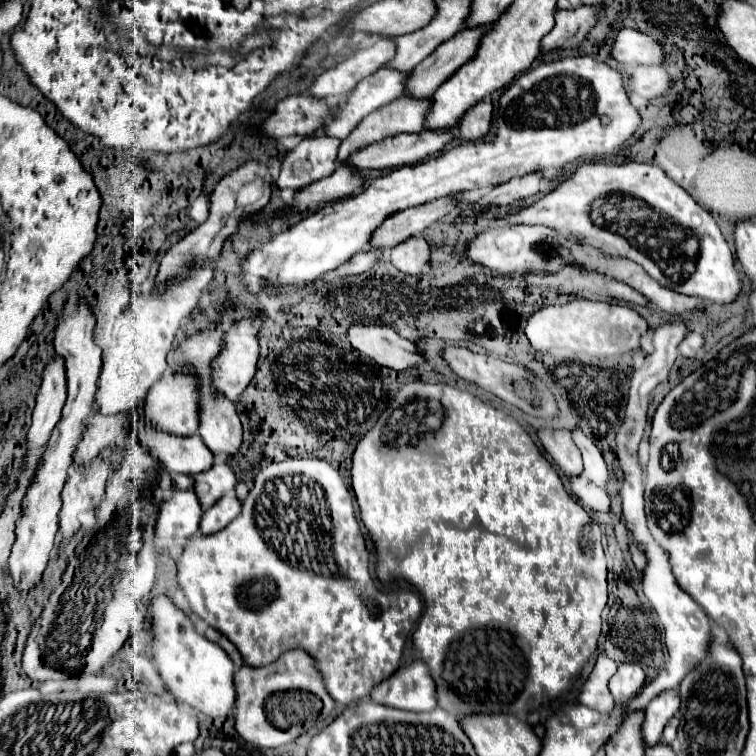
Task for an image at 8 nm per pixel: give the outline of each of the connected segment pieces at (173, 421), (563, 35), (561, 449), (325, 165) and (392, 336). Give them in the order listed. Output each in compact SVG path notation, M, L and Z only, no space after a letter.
M169 371L159 379L149 391L143 407L143 415L155 423L159 429L165 429L175 435L193 435L199 425L199 397L201 397L201 379L193 371Z
M583 5L571 11L555 13L555 27L541 39L541 53L553 49L573 49L587 39L587 33L597 25L603 5Z
M541 427L541 429L537 429L537 437L539 437L543 449L551 455L551 459L561 467L561 471L567 477L583 473L581 453L579 453L577 445L573 443L569 431L553 429L553 427Z
M329 135L305 137L293 151L287 151L277 179L279 189L303 189L313 181L329 177L335 169L339 139Z
M353 325L347 331L347 337L357 351L375 359L379 365L397 371L409 369L423 359L421 349L415 347L415 343L403 339L387 325Z

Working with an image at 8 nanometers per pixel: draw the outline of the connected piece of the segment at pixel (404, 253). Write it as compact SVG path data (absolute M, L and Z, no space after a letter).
M409 237L391 249L391 263L407 275L421 277L431 267L431 247L423 237Z

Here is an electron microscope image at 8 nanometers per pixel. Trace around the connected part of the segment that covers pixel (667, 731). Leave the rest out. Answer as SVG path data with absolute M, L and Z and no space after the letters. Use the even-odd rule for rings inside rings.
M675 715L665 726L662 733L662 740L667 745L671 745L671 743L676 738L678 727L680 725L680 719L681 717L679 715Z

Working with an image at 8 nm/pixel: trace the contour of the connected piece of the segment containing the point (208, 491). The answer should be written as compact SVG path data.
M215 463L211 469L207 469L205 473L197 473L193 479L195 479L193 491L197 499L201 501L203 509L209 509L215 501L219 501L225 493L229 493L237 483L227 463Z

